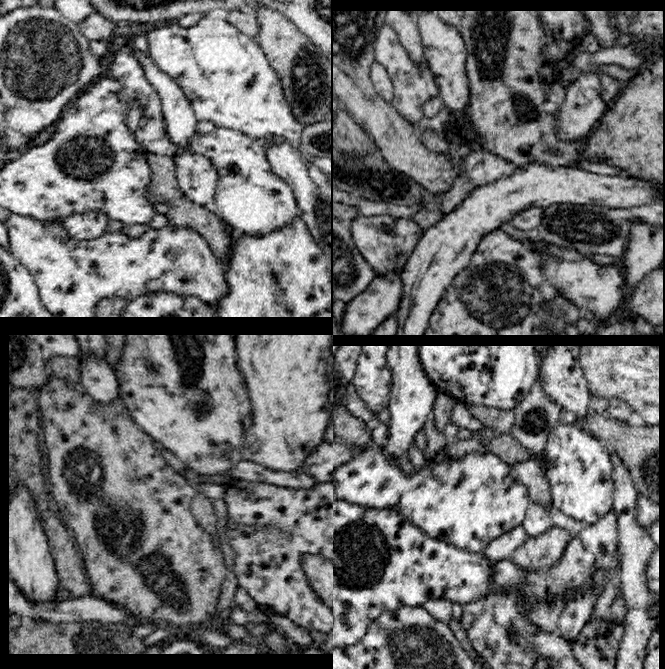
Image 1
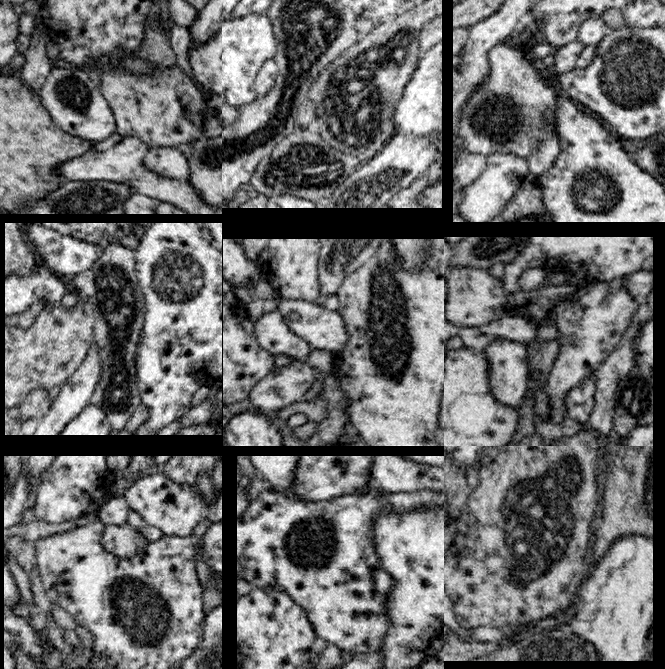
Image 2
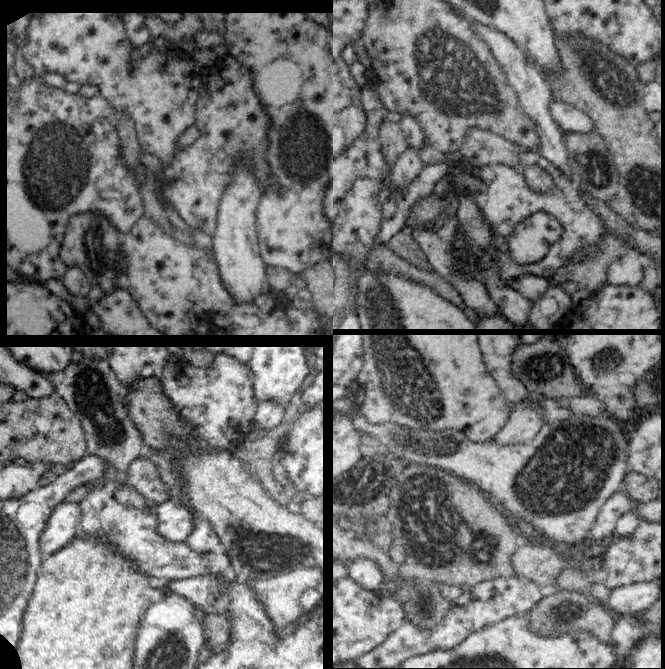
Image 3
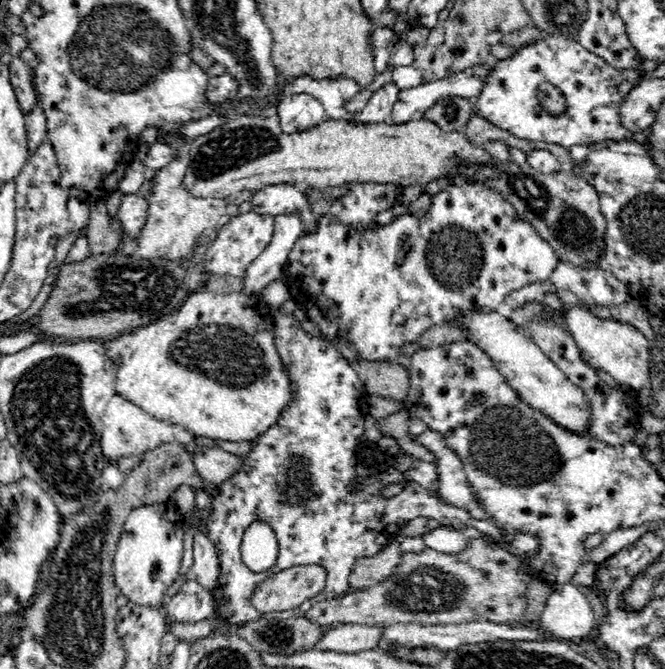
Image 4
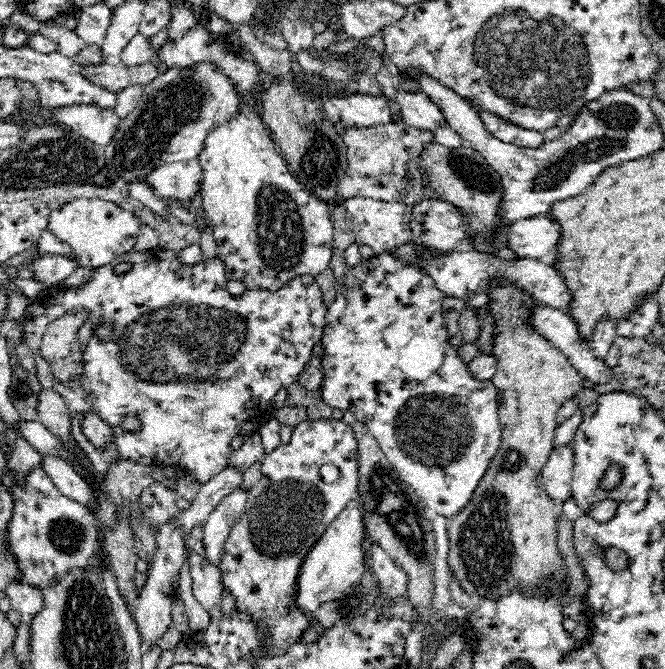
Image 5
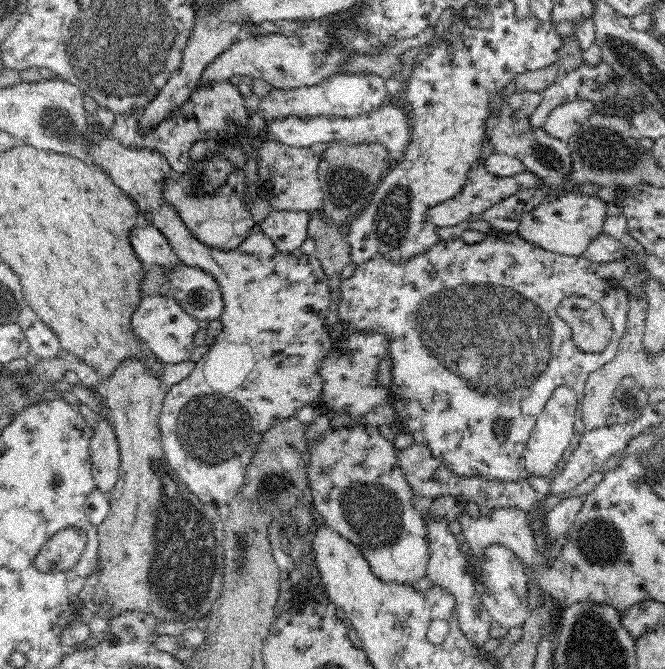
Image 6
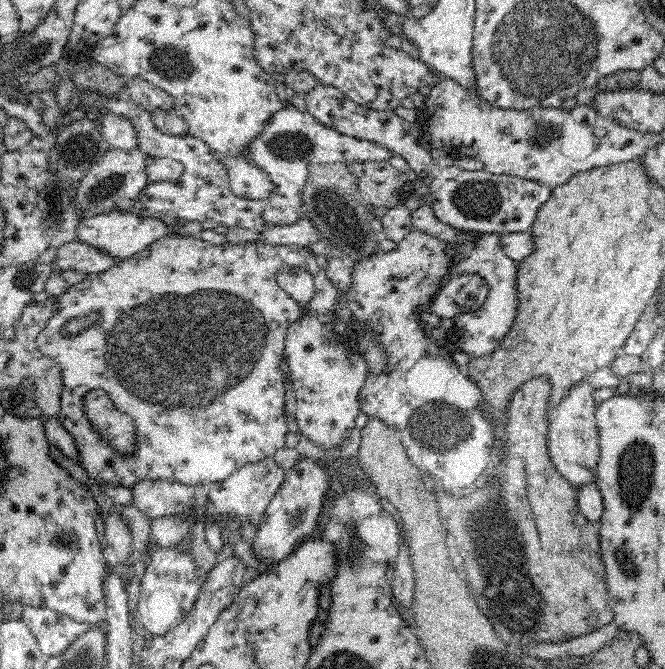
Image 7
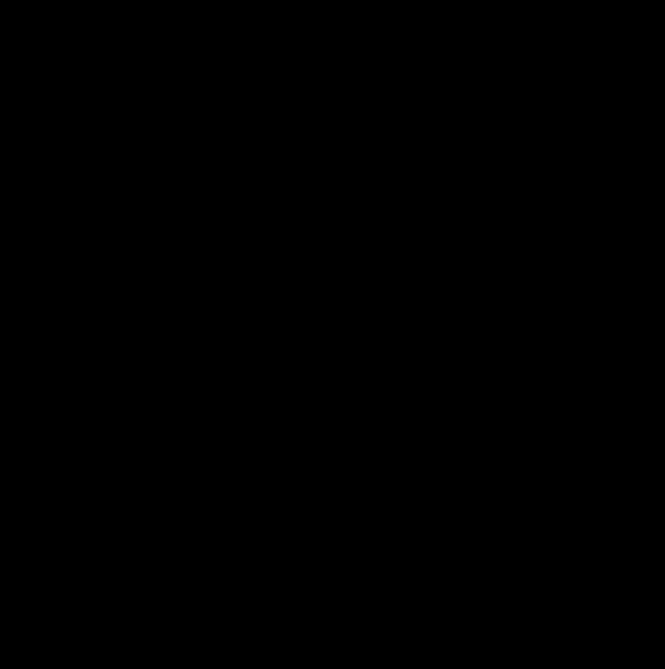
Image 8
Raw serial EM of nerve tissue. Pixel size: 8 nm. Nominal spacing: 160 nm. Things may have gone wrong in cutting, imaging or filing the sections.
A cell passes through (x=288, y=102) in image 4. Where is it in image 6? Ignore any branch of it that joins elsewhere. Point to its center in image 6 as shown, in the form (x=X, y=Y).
(x=150, y=245)

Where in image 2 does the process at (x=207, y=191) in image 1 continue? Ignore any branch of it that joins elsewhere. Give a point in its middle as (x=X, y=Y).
(x=481, y=200)

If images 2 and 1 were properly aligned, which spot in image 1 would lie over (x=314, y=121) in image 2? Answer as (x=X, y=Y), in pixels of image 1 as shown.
(x=346, y=133)

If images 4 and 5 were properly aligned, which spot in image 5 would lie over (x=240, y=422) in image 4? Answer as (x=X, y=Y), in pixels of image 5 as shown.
(x=228, y=279)

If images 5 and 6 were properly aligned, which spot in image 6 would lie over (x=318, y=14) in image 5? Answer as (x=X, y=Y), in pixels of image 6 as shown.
(x=345, y=23)

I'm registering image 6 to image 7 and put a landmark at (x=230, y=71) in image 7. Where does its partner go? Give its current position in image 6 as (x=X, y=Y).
(x=452, y=69)

